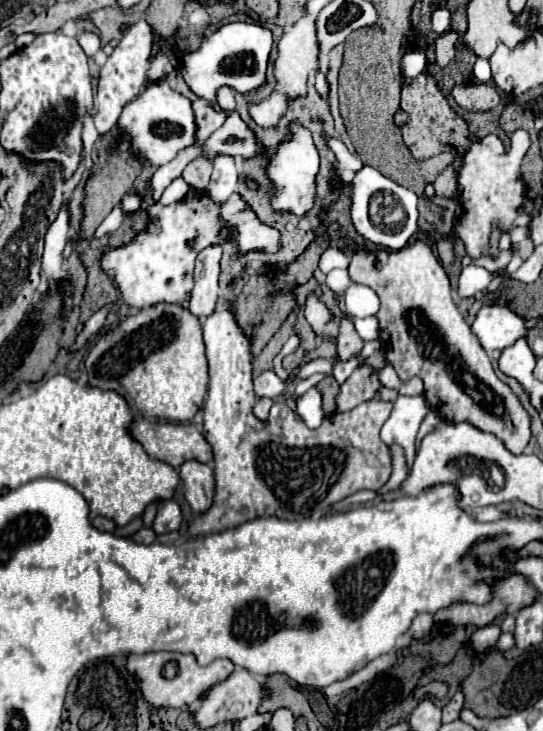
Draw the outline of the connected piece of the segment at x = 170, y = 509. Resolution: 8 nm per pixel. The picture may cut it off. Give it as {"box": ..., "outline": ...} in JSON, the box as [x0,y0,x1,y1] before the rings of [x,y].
{"box":[153,499,181,535],"outline":[[[169,499],[161,505],[157,517],[155,517],[155,523],[153,523],[153,531],[157,535],[161,533],[169,533],[169,531],[177,531],[181,527],[181,509],[177,505],[177,501]]]}

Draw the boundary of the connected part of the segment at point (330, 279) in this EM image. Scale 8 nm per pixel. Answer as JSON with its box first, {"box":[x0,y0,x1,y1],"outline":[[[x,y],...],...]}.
{"box":[325,269,351,317],"outline":[[[333,269],[333,271],[327,273],[327,277],[325,277],[325,285],[333,291],[333,295],[335,295],[335,299],[337,299],[337,305],[339,305],[339,309],[341,309],[341,313],[343,313],[343,317],[347,317],[347,313],[345,313],[345,309],[343,309],[343,295],[345,295],[347,287],[351,285],[349,273],[347,273],[345,269]]]}

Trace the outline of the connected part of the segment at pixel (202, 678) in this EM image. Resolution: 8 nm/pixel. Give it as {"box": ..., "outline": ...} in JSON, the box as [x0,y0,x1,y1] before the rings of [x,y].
{"box":[127,653,233,707],"outline":[[[145,653],[145,655],[129,655],[127,657],[129,673],[133,673],[139,683],[141,691],[149,705],[153,707],[183,707],[197,701],[213,683],[227,679],[233,671],[233,663],[229,659],[215,659],[211,665],[201,667],[193,655],[183,653]]]}

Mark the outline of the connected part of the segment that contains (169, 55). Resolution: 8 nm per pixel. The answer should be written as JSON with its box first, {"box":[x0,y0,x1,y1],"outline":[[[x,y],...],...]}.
{"box":[95,21,177,135],"outline":[[[137,21],[131,25],[129,33],[119,41],[119,45],[109,55],[107,63],[101,67],[95,99],[95,127],[99,135],[105,135],[115,127],[123,107],[141,93],[147,81],[163,79],[167,73],[175,69],[177,61],[173,55],[173,47],[165,47],[165,55],[157,55],[157,59],[151,59],[151,43],[153,43],[151,27],[145,21]]]}

